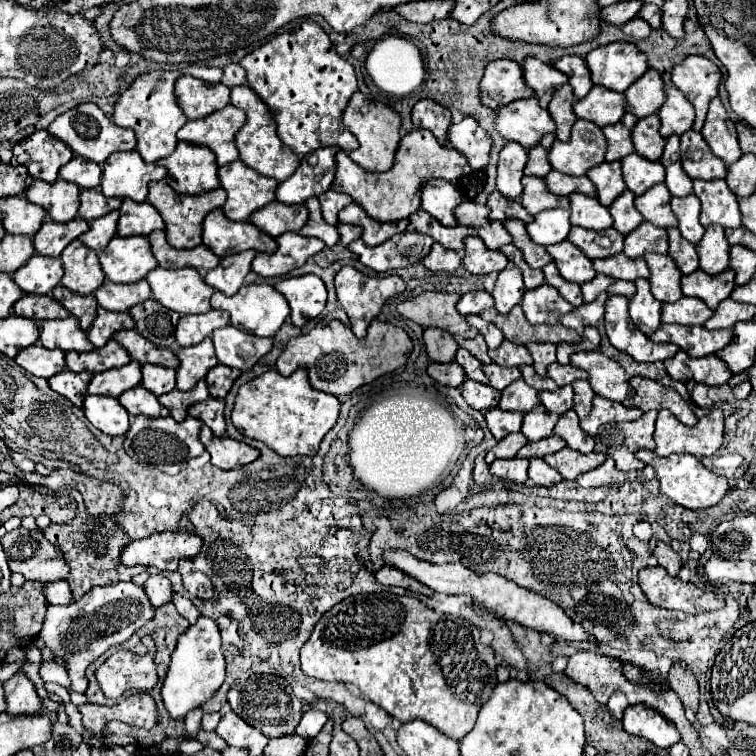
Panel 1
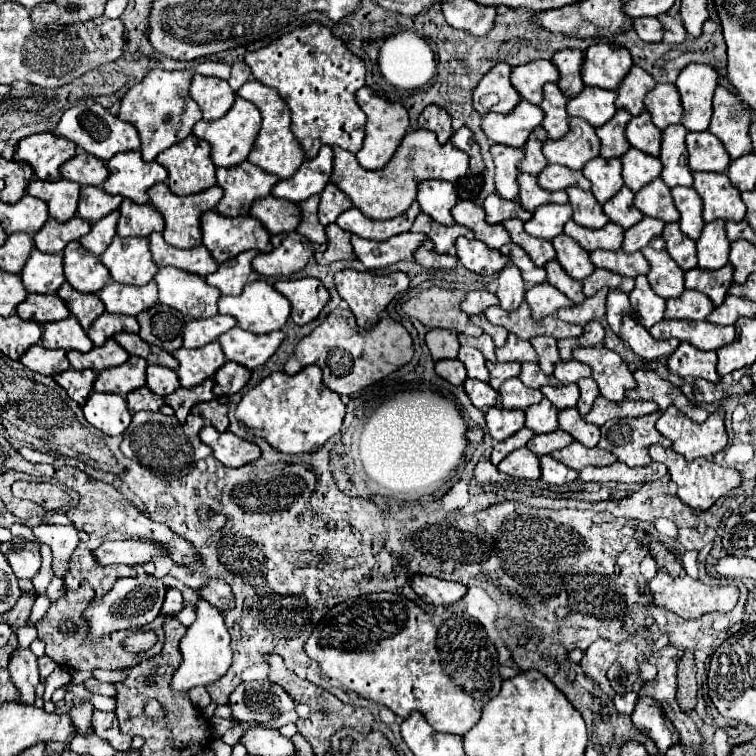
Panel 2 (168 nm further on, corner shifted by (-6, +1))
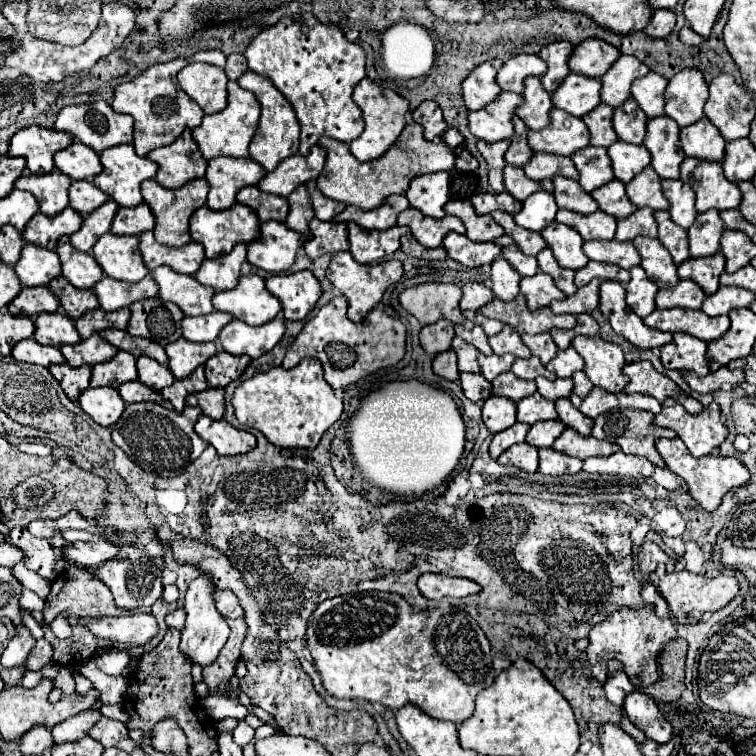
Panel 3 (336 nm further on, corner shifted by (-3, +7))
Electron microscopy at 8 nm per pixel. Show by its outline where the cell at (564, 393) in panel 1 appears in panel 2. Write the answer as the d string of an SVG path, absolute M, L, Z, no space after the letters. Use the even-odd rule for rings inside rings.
M567 384L567 386L557 386L557 388L555 386L543 386L541 392L559 410L573 408L573 406L577 406L577 400L579 400L577 384Z

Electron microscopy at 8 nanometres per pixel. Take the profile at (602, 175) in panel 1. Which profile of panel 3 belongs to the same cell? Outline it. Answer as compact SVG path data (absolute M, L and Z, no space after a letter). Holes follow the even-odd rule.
M586 146L582 150L576 150L570 158L580 174L578 182L586 192L592 192L602 184L608 184L610 180L614 180L606 148Z

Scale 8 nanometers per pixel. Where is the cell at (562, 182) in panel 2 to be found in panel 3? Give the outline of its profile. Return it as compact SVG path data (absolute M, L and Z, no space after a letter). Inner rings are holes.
M536 152L532 160L524 166L524 172L530 180L546 180L550 176L540 176L540 174L562 174L566 178L578 180L578 172L574 168L574 162L566 156L556 156L556 154L546 154L546 152Z

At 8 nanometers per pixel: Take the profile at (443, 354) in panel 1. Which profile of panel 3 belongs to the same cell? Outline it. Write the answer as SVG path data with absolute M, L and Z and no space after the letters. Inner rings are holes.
M438 320L430 326L424 326L420 332L420 344L428 354L440 354L450 350L450 342L454 338L454 328L450 320Z

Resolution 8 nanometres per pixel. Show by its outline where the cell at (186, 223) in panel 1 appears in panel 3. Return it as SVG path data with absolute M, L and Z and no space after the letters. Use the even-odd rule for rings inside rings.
M196 178L196 180L190 180L186 182L182 188L176 188L176 190L166 190L162 186L156 184L156 180L144 180L140 190L142 190L142 198L144 202L150 206L152 214L154 214L154 220L156 220L156 226L154 226L154 238L156 242L164 244L164 246L184 246L188 244L192 238L190 238L190 232L188 232L188 220L192 216L192 212L200 206L206 204L206 196L208 196L208 180L206 178Z

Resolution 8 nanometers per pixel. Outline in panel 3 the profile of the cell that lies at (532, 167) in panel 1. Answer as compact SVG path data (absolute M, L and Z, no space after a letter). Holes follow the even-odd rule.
M518 116L512 118L512 124L514 124L514 136L510 138L510 148L506 150L504 154L504 160L508 164L514 164L514 166L526 166L528 160L532 158L532 150L530 146L526 144L526 126L522 124L522 120L518 120Z

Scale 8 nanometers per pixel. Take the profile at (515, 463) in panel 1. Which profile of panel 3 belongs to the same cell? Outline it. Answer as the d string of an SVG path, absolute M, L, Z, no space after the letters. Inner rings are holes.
M526 442L514 444L498 458L498 462L504 466L518 466L526 472L536 472L538 470L538 450Z

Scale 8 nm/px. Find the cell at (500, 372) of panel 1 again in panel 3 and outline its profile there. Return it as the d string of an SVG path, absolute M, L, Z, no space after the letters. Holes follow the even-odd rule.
M478 354L478 362L482 366L484 378L486 380L494 380L498 374L510 370L510 366L514 362L514 356L512 354L502 354L502 356L498 356L498 354L490 354L490 356Z

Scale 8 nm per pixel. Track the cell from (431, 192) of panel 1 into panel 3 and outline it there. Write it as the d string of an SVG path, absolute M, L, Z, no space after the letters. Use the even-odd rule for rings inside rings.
M448 172L438 174L424 174L410 182L410 188L406 192L406 198L410 200L410 206L418 208L424 216L442 218L444 204L450 198L450 176Z

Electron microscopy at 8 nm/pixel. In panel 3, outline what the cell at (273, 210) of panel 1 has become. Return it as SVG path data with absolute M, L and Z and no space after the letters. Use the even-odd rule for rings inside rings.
M256 186L242 188L236 194L236 202L252 208L256 212L256 216L258 216L260 222L268 222L268 220L284 222L286 212L288 212L288 204L286 204L286 200L282 196L266 194L262 190L258 190Z

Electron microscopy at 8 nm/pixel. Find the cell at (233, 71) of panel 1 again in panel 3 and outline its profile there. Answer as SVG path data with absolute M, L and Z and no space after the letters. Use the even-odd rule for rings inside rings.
M230 54L224 70L226 70L230 80L238 80L248 70L248 62L246 62L246 58L242 54Z

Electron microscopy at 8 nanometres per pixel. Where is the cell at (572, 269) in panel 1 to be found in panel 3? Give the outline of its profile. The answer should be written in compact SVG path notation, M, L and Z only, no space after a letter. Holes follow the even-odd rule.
M548 224L542 232L540 232L546 240L546 244L552 248L558 264L562 264L564 268L570 270L578 270L588 262L588 256L584 256L582 252L582 236L578 236L578 232L574 232L574 228L566 226L566 224Z

